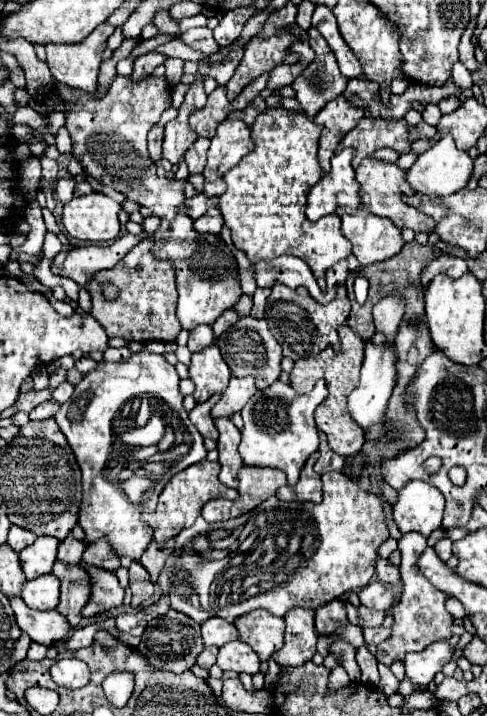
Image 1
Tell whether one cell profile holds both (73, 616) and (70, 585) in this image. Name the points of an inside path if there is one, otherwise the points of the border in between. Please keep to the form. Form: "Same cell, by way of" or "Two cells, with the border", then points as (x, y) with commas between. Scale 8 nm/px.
Same cell, by way of (72, 601)

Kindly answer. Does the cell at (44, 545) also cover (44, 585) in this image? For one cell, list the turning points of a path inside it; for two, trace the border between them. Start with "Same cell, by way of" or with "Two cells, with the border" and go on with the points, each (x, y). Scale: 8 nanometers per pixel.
Two cells, with the border (27, 580), (32, 580), (33, 578), (38, 578), (39, 576), (44, 576), (45, 574), (52, 573)

